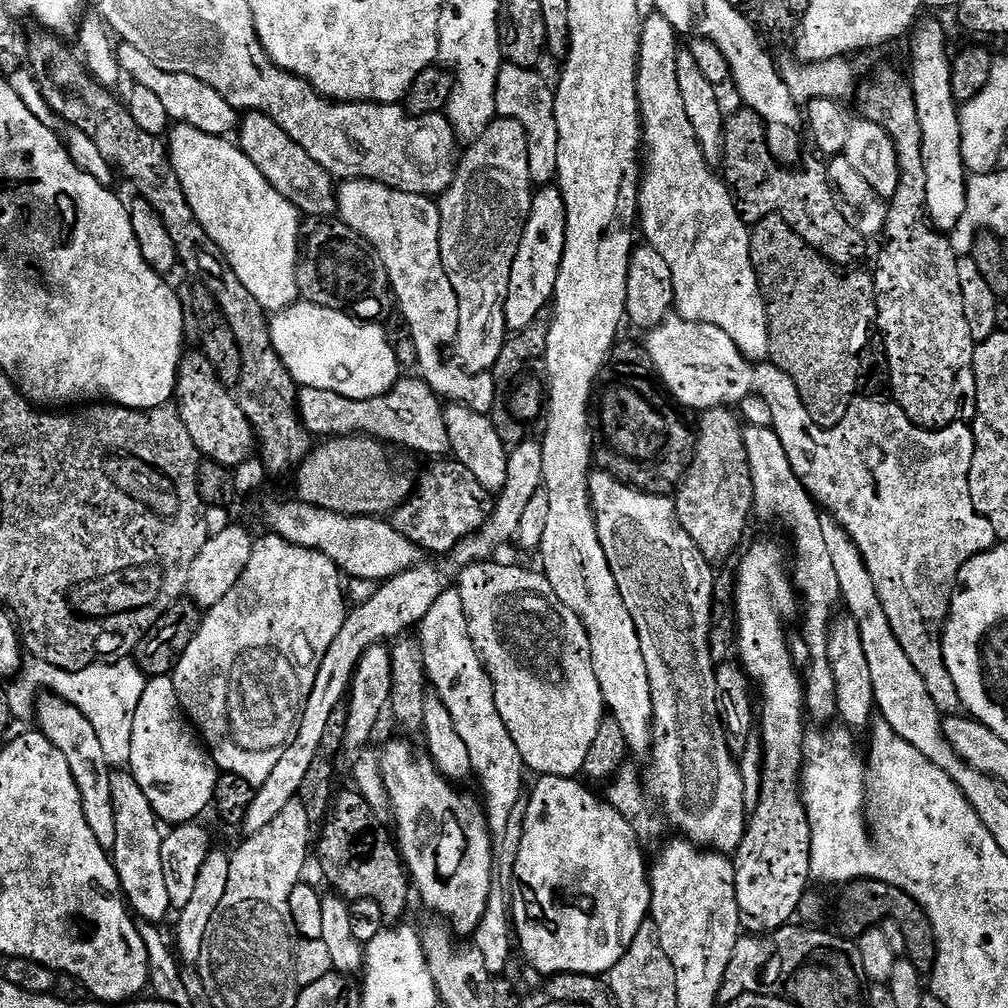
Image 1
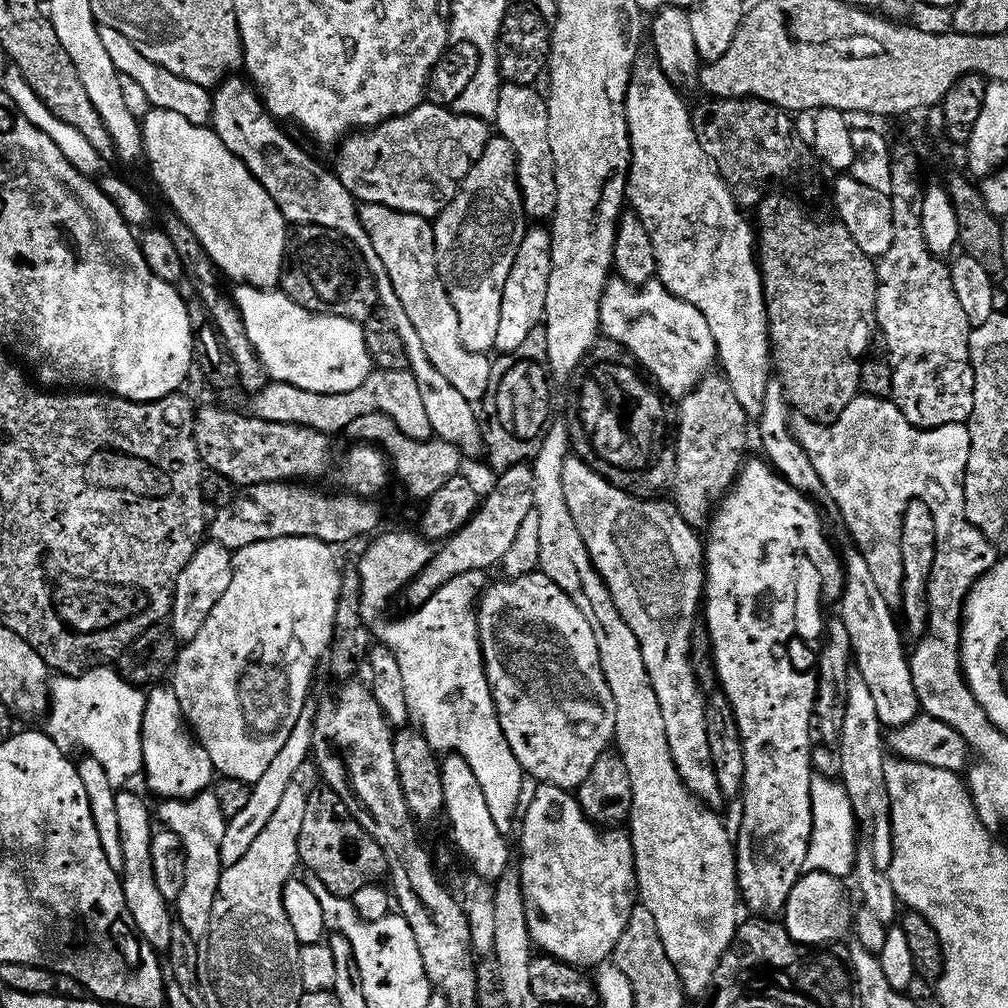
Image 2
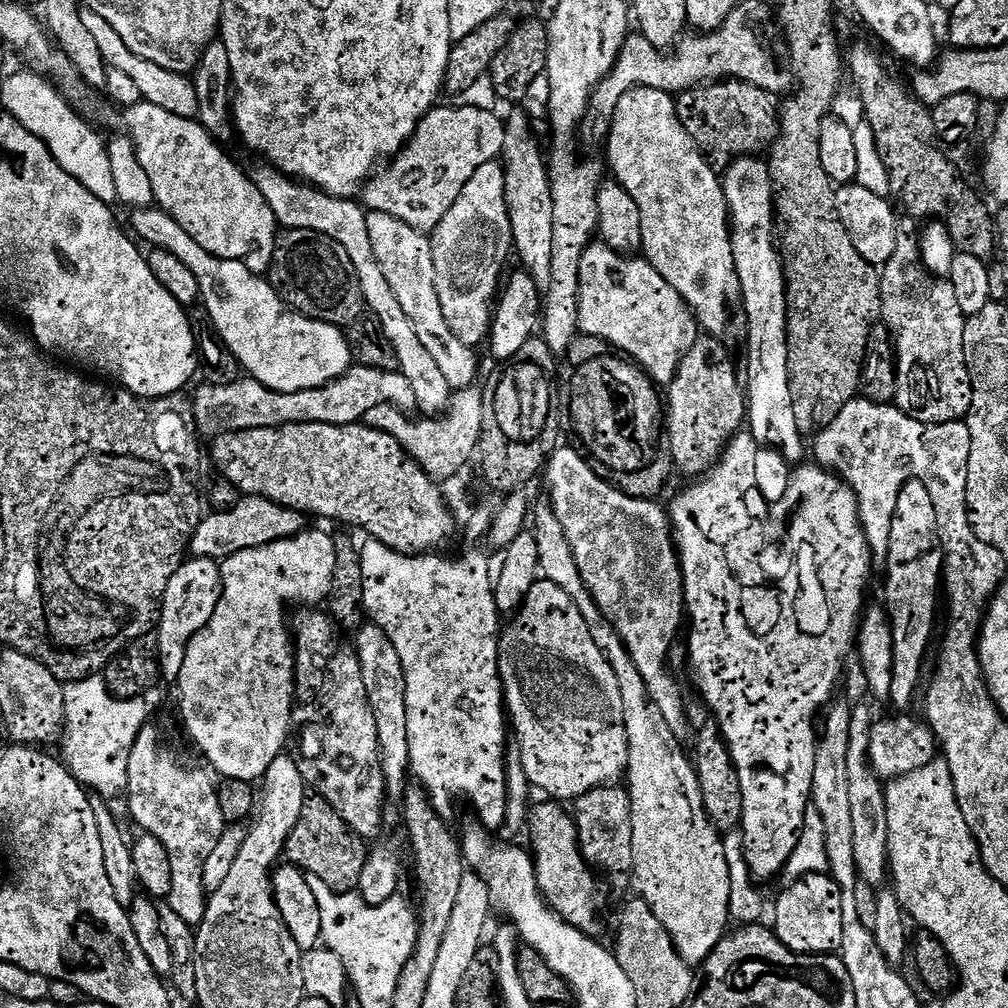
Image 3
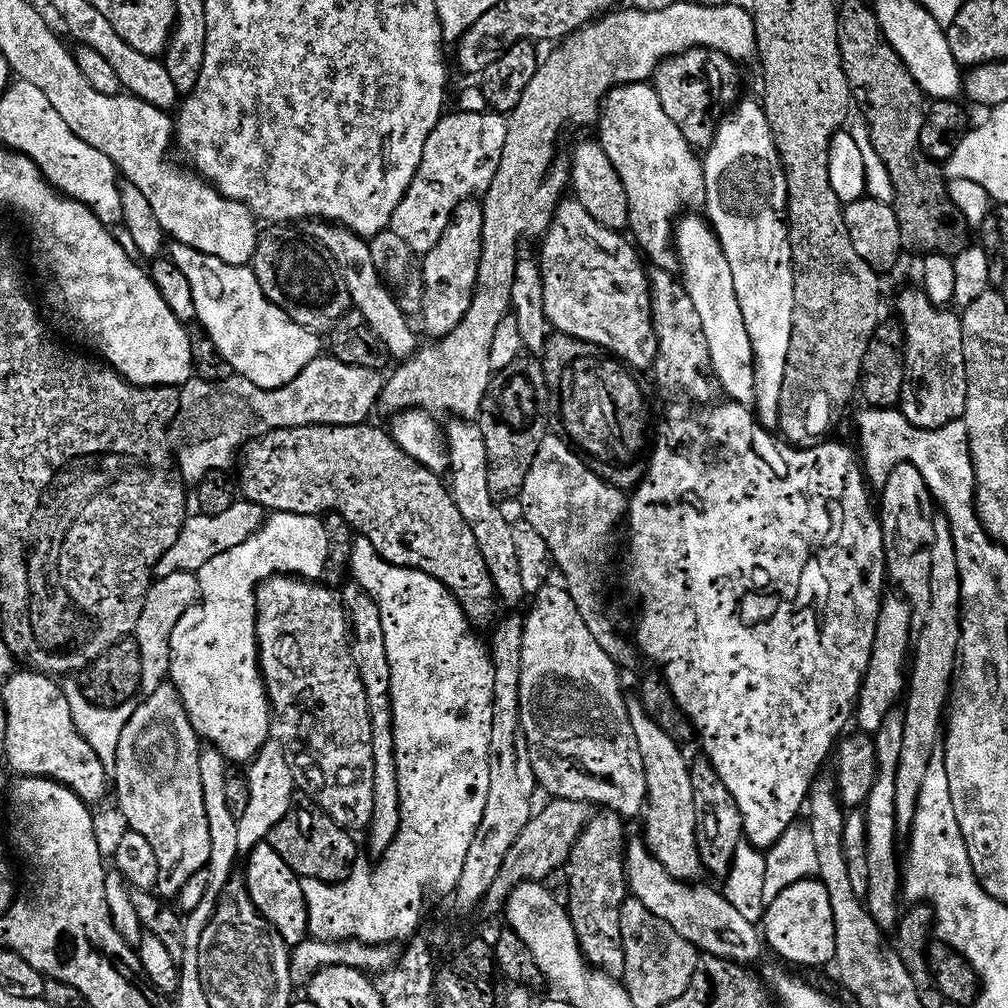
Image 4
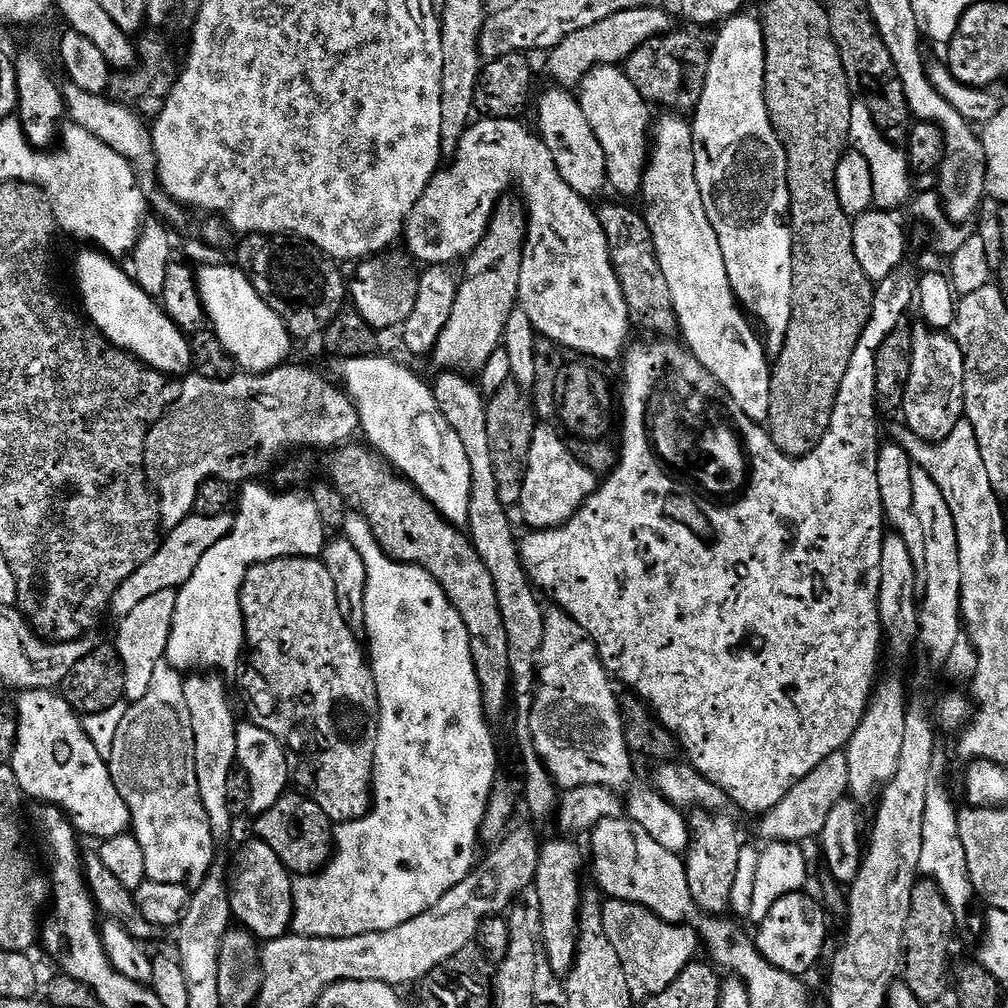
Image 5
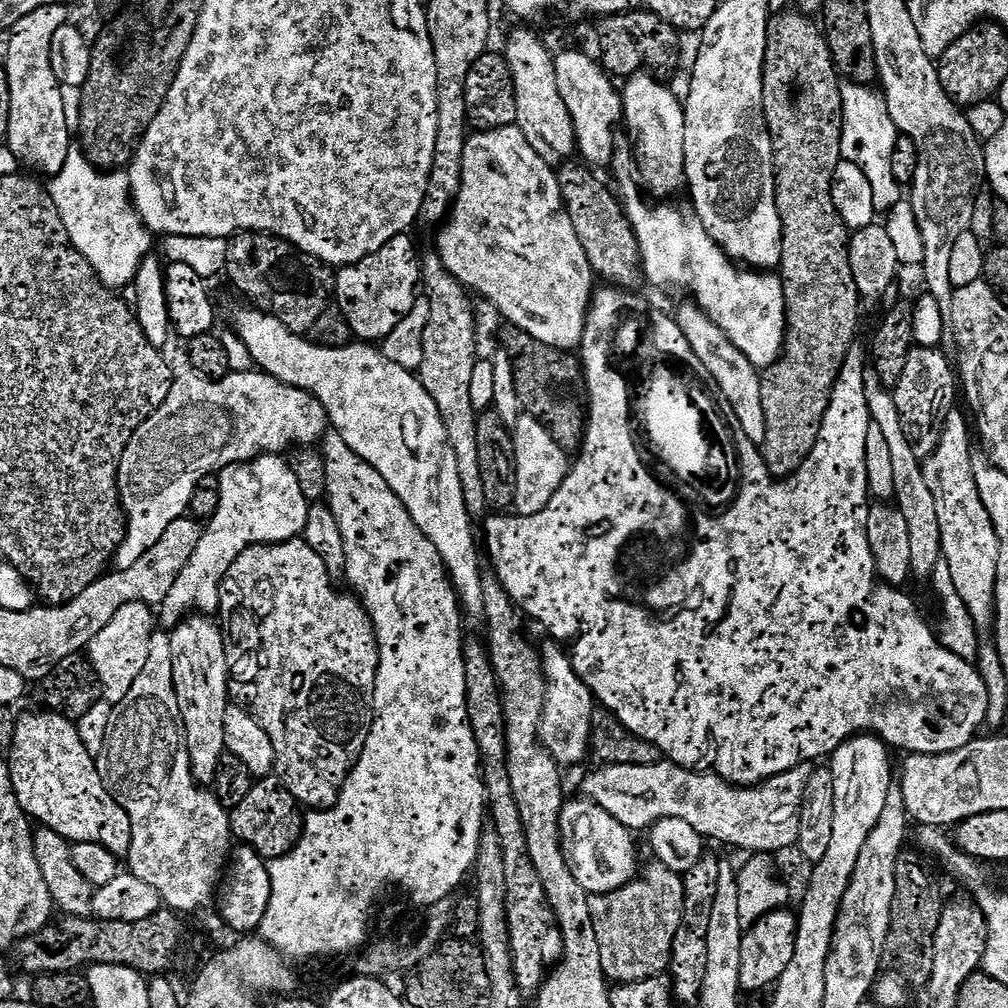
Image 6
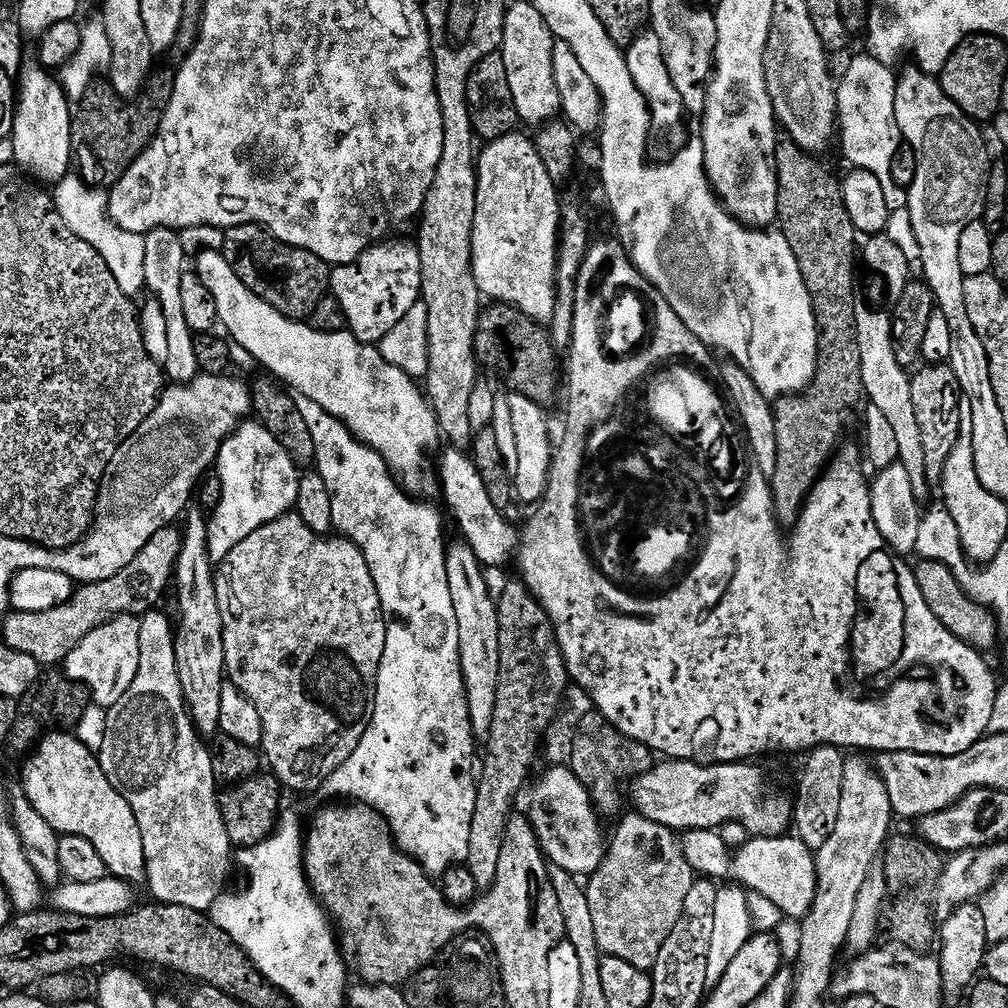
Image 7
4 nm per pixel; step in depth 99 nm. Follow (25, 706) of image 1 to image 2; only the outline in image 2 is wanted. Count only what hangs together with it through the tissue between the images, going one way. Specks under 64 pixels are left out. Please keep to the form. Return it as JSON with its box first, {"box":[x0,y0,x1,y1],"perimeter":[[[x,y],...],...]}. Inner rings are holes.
{"box":[46,667,145,790],"perimeter":[[[111,667],[93,668],[83,676],[57,675],[50,684],[46,731],[64,752],[77,748],[84,752],[80,754],[96,760],[113,788],[120,790],[131,785],[128,783],[139,777],[144,767],[145,710],[145,693]]]}

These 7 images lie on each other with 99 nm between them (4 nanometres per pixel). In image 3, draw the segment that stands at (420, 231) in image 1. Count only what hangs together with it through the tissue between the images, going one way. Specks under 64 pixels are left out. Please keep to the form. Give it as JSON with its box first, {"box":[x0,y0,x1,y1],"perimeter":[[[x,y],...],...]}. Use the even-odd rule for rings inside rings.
{"box":[366,212,480,390],"perimeter":[[[368,212],[367,218],[366,227],[374,255],[390,282],[390,289],[394,290],[395,297],[402,304],[403,313],[417,331],[419,341],[426,346],[427,353],[434,358],[453,390],[471,389],[480,372],[480,360],[476,357],[477,353],[458,339],[454,330],[450,330],[450,322],[442,312],[434,278],[434,250],[429,233],[406,226],[406,222],[394,218],[389,212]]]}

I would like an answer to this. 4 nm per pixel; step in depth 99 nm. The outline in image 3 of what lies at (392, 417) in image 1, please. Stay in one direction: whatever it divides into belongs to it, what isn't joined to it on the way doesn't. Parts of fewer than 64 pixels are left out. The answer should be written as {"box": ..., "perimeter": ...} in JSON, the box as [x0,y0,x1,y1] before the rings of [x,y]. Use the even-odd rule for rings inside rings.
{"box":[190,366,416,438],"perimeter":[[[356,366],[331,389],[327,387],[304,389],[296,393],[276,392],[253,378],[241,378],[227,384],[205,383],[196,392],[196,401],[190,404],[194,428],[201,437],[215,438],[224,432],[241,432],[255,428],[280,428],[283,424],[322,422],[323,424],[358,424],[374,406],[392,404],[403,412],[416,408],[415,394],[410,382],[399,372],[383,372]]]}

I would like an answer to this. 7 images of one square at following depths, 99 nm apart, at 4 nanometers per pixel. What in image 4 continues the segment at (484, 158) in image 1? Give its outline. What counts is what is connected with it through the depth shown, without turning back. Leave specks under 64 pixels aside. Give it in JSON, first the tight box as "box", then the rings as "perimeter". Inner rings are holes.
{"box":[422,199,484,338],"perimeter":[[[475,199],[464,200],[452,215],[452,225],[444,232],[434,246],[422,260],[424,269],[424,306],[422,321],[428,327],[432,338],[449,336],[470,310],[474,298],[476,283],[478,282],[478,268],[482,262],[482,242],[484,226],[483,203]]]}

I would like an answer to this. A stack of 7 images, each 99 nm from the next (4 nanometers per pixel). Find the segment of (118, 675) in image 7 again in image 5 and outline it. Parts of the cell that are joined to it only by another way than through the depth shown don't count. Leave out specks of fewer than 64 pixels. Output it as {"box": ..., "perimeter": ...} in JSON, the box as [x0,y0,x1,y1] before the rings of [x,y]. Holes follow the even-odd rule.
{"box":[114,590,176,702],"perimeter":[[[162,590],[159,594],[150,594],[146,602],[138,602],[138,606],[134,606],[134,610],[119,621],[120,629],[116,632],[114,647],[124,667],[125,701],[135,702],[146,698],[146,690],[150,690],[150,682],[154,679],[154,666],[162,663],[168,650],[175,605],[176,592]]]}

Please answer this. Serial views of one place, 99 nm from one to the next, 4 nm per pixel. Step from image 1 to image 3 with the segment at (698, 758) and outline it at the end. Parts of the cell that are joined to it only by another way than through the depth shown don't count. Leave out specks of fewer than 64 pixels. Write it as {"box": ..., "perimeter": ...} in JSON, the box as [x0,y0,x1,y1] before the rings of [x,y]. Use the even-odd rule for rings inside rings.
{"box":[547,446,688,737],"perimeter":[[[571,446],[557,447],[547,461],[547,474],[548,484],[552,487],[550,507],[558,522],[562,522],[562,530],[570,542],[584,585],[595,598],[596,604],[610,617],[616,631],[626,638],[632,661],[638,666],[652,701],[658,710],[662,710],[670,730],[676,736],[687,737],[688,708],[684,705],[684,696],[675,678],[664,665],[680,627],[686,624],[684,569],[680,567],[680,554],[669,513],[665,509],[663,512],[656,500],[635,500],[614,488],[604,478],[596,476],[593,465],[580,457]]]}

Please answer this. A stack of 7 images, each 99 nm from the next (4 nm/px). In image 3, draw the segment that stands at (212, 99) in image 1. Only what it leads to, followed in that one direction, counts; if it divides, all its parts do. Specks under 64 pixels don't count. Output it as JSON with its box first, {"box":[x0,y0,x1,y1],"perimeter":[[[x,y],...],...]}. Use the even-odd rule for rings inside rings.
{"box":[82,10,202,120],"perimeter":[[[84,10],[82,24],[86,26],[86,30],[90,30],[90,38],[98,42],[98,50],[102,50],[105,65],[114,70],[122,70],[138,86],[145,103],[159,106],[162,110],[167,110],[170,114],[176,114],[187,120],[195,119],[199,115],[202,108],[202,102],[198,96],[200,92],[185,73],[162,70],[162,66],[154,66],[154,62],[146,62],[146,58],[138,58],[134,50],[130,50],[130,46],[126,46],[126,42],[118,38],[118,30],[114,30],[114,26],[110,26],[110,22],[102,18],[102,14]]]}

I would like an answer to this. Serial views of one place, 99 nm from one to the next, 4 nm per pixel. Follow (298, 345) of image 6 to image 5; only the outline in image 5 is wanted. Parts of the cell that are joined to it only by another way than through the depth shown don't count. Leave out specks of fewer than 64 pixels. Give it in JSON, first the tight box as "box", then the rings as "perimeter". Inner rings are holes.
{"box":[337,354,472,526],"perimeter":[[[383,354],[340,360],[337,365],[339,383],[356,408],[360,419],[359,431],[362,436],[364,432],[365,436],[363,439],[404,479],[411,482],[440,511],[444,520],[457,526],[467,525],[470,518],[470,486],[472,485],[470,458],[466,458],[462,438],[458,438],[458,434],[454,434],[454,430],[446,422],[436,401],[435,391],[429,385],[427,388],[406,365],[399,364],[398,361],[391,360]]]}

